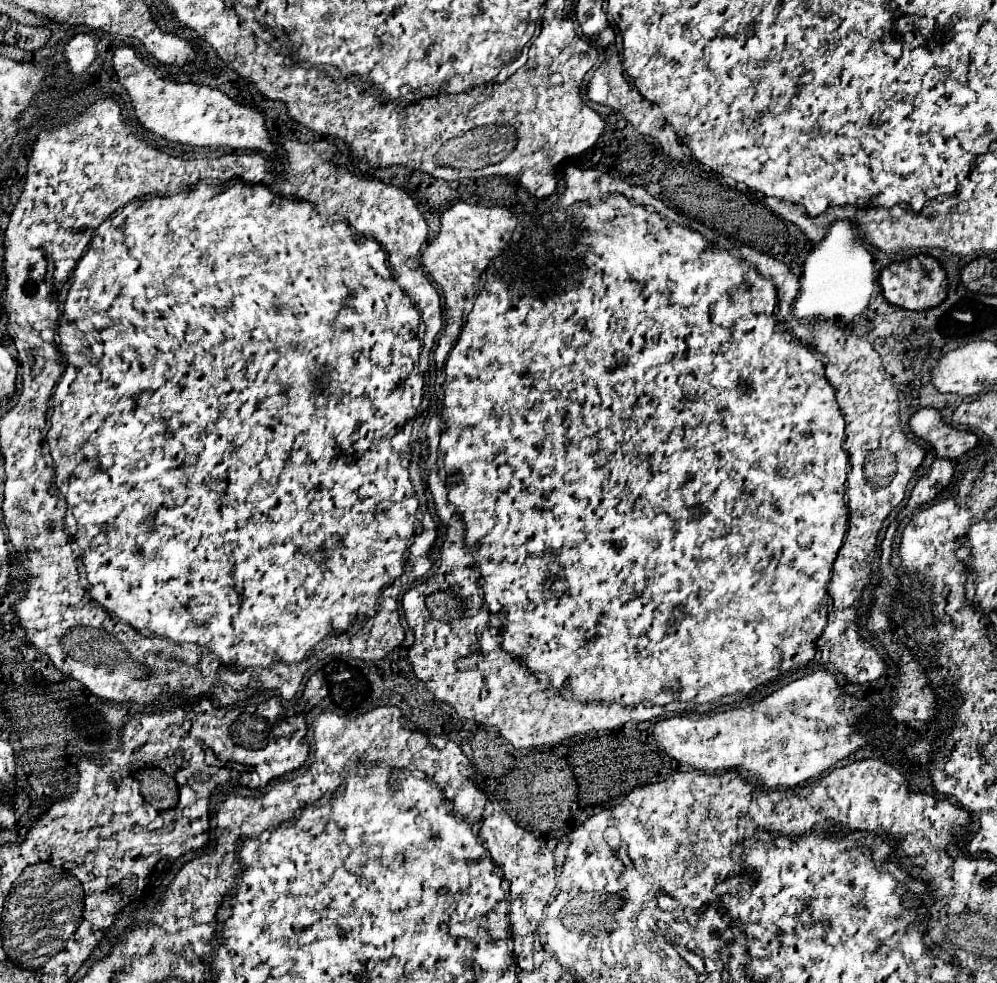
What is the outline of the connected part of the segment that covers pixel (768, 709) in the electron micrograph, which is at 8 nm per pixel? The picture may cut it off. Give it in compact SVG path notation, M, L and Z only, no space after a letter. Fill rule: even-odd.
M821 670L775 690L773 694L765 696L763 700L747 708L703 716L697 720L685 716L661 720L655 726L655 738L661 742L661 746L671 758L689 764L693 768L701 770L737 768L753 774L765 788L779 788L779 786L791 788L807 778L821 776L821 772L831 768L837 760L847 758L851 752L855 752L859 746L865 744L865 738L857 736L855 732L855 720L859 720L867 712L867 708L869 708L867 702L839 692L835 676Z

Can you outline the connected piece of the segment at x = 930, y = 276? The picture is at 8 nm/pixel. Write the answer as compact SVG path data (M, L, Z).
M919 254L911 256L903 262L891 262L879 274L879 284L883 288L883 296L889 304L907 308L907 310L927 310L943 302L943 294L947 294L947 278L945 270L933 256Z

